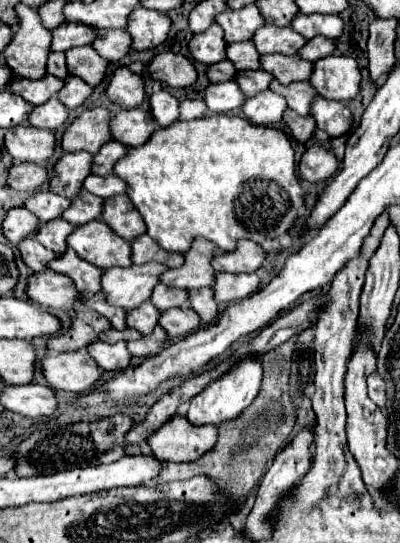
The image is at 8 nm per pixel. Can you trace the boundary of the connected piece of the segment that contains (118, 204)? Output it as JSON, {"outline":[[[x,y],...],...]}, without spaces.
{"outline":[[[115,195],[111,199],[105,199],[105,207],[103,207],[103,215],[101,219],[123,239],[137,239],[139,235],[145,233],[147,225],[143,223],[143,217],[139,215],[139,211],[135,211],[135,207],[131,207],[131,199],[127,199],[127,195]]]}

